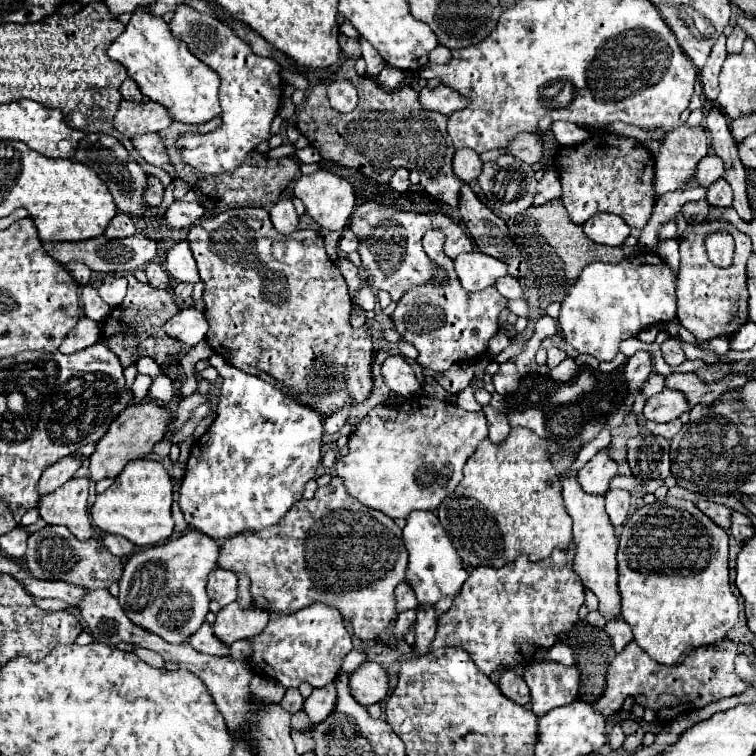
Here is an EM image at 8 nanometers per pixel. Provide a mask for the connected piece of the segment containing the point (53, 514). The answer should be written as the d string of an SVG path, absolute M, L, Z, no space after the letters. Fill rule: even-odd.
M70 478L62 488L44 496L38 506L46 524L66 526L78 540L92 538L94 528L88 516L88 484L88 478Z

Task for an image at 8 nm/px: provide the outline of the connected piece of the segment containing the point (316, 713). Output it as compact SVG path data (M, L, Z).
M330 682L322 688L314 688L312 694L304 700L304 712L310 716L310 722L312 724L322 722L332 712L334 700L336 700L334 682Z

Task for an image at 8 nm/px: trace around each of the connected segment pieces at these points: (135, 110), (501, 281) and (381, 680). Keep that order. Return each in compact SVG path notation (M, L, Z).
M122 100L116 116L114 128L120 130L126 138L132 138L142 132L160 132L174 122L170 112L158 102L130 102Z
M510 274L498 278L498 280L496 280L496 288L498 288L498 292L500 292L504 298L508 298L508 300L518 300L518 298L524 296L522 282L520 282L518 278L510 276Z
M364 662L350 674L350 692L356 702L370 706L382 702L388 694L388 676L376 662Z

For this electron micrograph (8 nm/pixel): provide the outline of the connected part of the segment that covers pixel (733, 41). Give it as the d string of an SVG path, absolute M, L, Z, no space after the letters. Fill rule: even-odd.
M734 26L734 34L728 36L728 44L726 44L728 54L738 54L738 52L742 50L742 42L744 42L744 38L746 38L746 34L744 34L738 26Z

